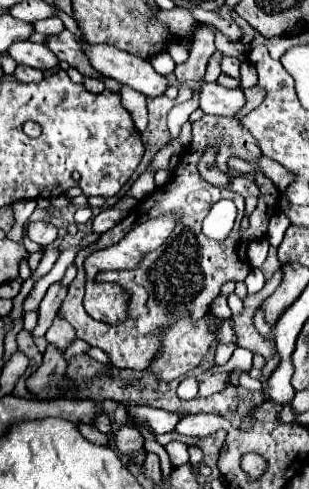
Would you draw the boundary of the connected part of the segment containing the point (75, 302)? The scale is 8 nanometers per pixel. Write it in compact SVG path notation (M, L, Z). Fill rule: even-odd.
M203 115L199 121L193 123L193 133L191 133L191 143L189 147L179 155L179 163L169 177L169 181L163 187L157 187L149 197L145 197L139 205L139 213L147 217L155 217L165 211L175 211L179 215L179 225L171 233L171 237L165 241L165 249L149 251L143 255L139 261L139 267L129 269L129 271L101 271L97 275L97 281L109 281L117 283L123 287L123 291L129 295L127 301L127 319L117 325L107 325L101 321L89 319L89 315L83 315L83 291L85 291L85 269L83 261L87 259L87 251L91 247L83 249L77 259L77 277L71 281L67 297L59 309L59 315L67 319L73 329L77 331L77 339L87 341L89 345L95 345L109 353L111 361L119 369L133 369L133 371L143 371L149 367L151 359L163 349L163 331L175 323L175 319L191 319L199 321L203 315L209 313L209 305L213 299L219 295L223 283L227 281L243 281L247 273L251 271L249 261L247 261L247 245L255 239L263 239L267 235L267 225L271 215L277 211L277 199L281 197L279 189L273 185L271 179L267 179L260 171L252 171L255 174L255 181L261 189L259 203L255 211L249 215L249 227L241 229L241 219L245 215L243 207L243 197L237 193L231 193L227 189L217 189L211 183L203 181L203 177L197 171L197 163L207 147L215 147L215 155L218 167L224 173L235 176L242 175L237 170L228 166L228 160L231 157L253 161L260 157L261 151L251 139L251 133L241 127L241 121L231 119L231 117L215 117L215 115ZM228 142L234 142L229 145ZM219 199L233 199L237 205L237 219L231 235L225 241L209 241L201 233L201 221L209 213L209 209L219 201Z

